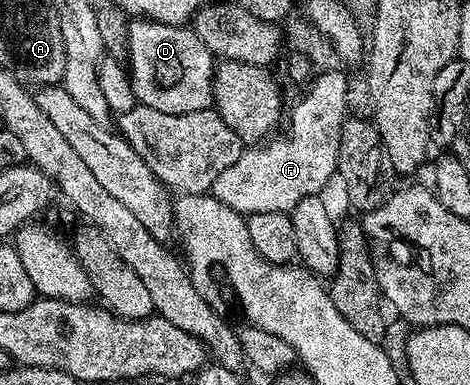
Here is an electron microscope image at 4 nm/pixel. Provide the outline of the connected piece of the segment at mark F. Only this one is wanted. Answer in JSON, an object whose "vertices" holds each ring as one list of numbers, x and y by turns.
{"vertices":[[330,69,315,79,314,86,303,95,302,102,291,113,289,110,290,130,287,131,286,137,280,138,279,141,270,139,243,151,240,159,236,159,236,163,232,163,232,167,228,167,228,171,220,171,212,195,243,215,260,211,289,213,296,207,296,203,300,203,300,199,321,194,323,192,321,189,330,180,335,180,340,155,340,135,347,116,346,77,338,69]]}

